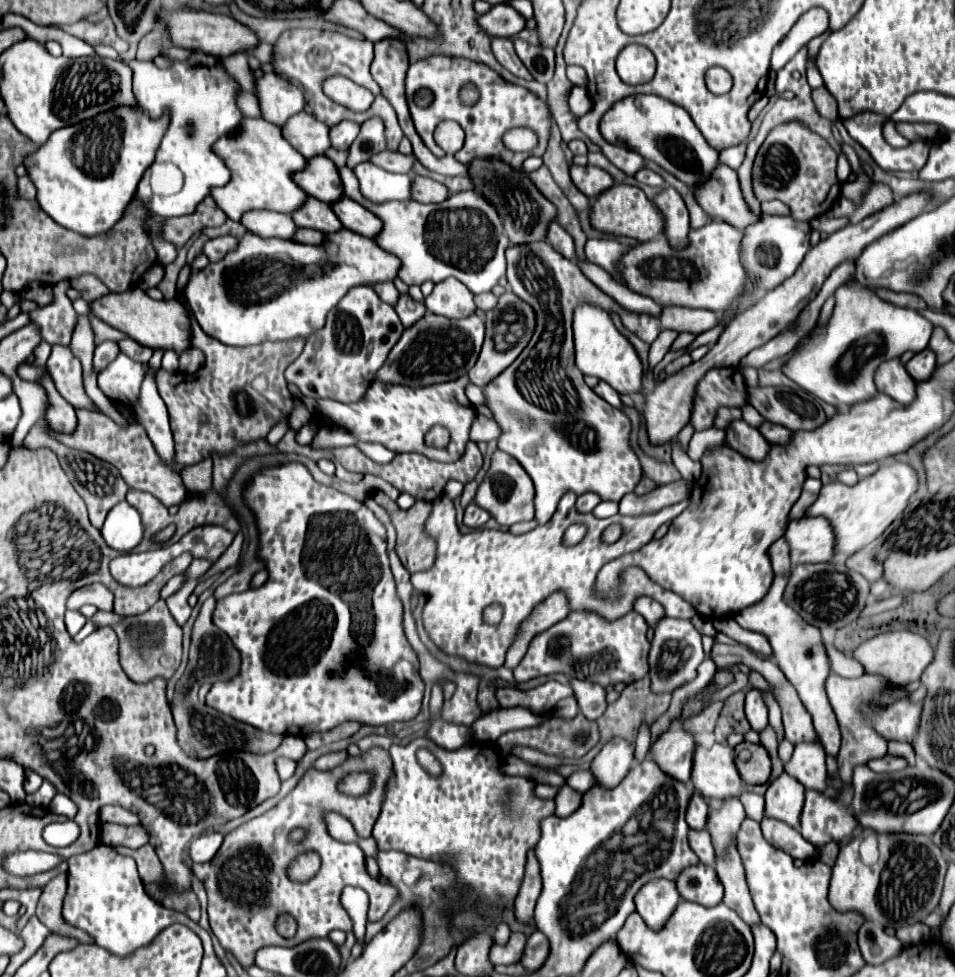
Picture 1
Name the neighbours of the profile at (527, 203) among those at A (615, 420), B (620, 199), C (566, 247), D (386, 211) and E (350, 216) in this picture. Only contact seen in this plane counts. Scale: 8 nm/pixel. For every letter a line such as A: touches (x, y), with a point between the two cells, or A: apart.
A: touches (528, 242)
B: apart
C: touches (547, 229)
D: touches (496, 214)
E: apart

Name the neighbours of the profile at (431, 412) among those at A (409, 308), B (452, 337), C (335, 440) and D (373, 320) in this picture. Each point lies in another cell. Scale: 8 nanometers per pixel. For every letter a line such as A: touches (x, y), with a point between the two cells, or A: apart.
A: apart
B: touches (420, 386)
C: touches (339, 427)
D: touches (347, 403)

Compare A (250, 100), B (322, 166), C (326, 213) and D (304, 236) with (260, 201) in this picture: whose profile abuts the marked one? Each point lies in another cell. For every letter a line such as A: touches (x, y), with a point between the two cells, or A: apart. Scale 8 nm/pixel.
A: touches (252, 117)
B: touches (294, 180)
C: touches (300, 206)
D: apart

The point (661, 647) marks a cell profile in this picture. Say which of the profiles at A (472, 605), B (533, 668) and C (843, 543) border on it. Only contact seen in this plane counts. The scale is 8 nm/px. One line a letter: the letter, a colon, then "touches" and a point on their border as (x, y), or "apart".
A: touches (676, 617)
B: touches (647, 658)
C: apart

